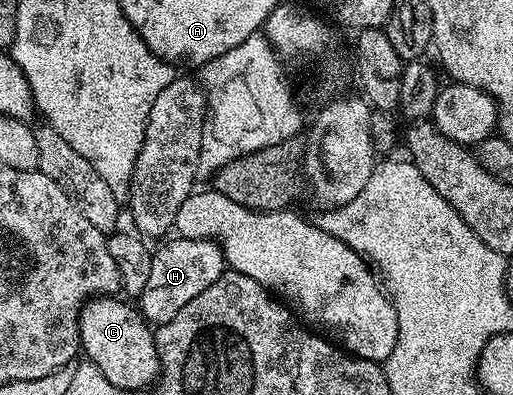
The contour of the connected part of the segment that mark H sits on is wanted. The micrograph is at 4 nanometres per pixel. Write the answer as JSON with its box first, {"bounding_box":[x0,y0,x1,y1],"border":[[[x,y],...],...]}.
{"bounding_box":[137,236,225,324],"border":[[[175,236],[167,241],[162,243],[164,246],[159,251],[156,249],[152,253],[149,280],[145,292],[141,292],[137,299],[139,313],[151,324],[173,320],[173,316],[193,300],[193,296],[201,296],[201,292],[205,292],[213,280],[220,278],[225,269],[223,249],[212,239],[193,240]]]}

